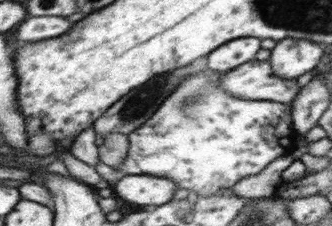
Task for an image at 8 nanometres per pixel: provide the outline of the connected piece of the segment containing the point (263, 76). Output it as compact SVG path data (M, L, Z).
M255 58L221 73L219 85L234 98L292 103L299 91L296 80L278 78L267 60Z

